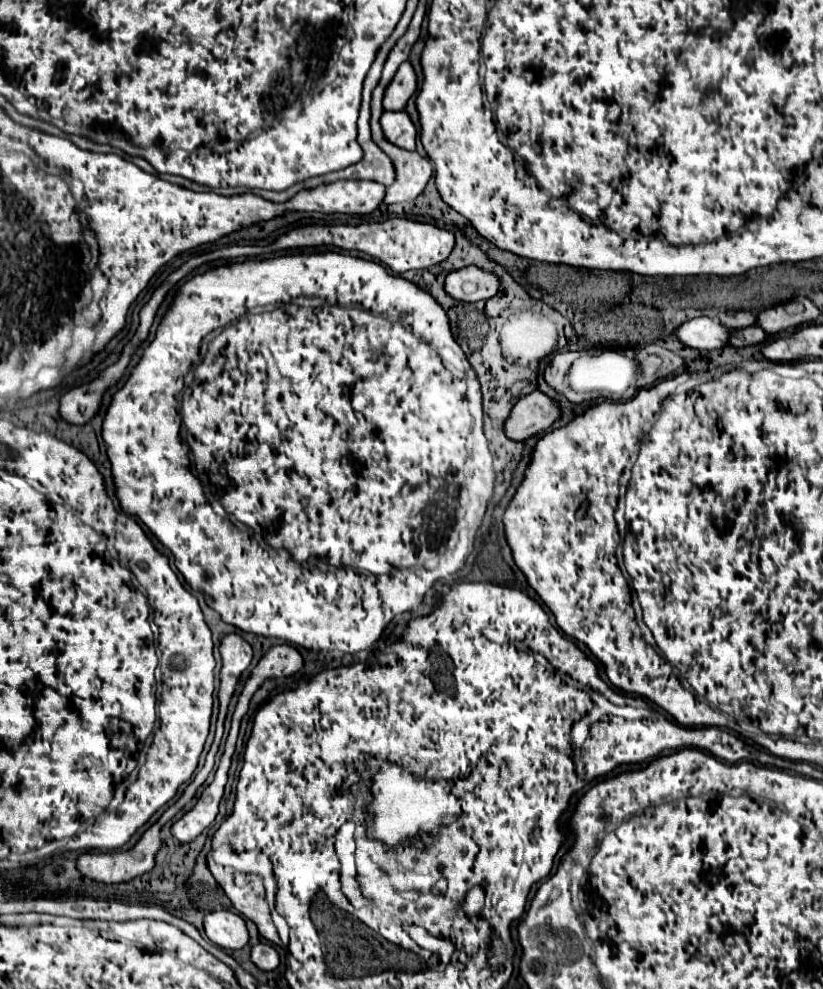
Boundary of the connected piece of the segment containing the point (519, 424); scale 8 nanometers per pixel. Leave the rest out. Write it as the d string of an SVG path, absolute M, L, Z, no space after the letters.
M533 391L517 401L511 417L505 423L507 437L515 441L525 441L541 431L551 429L553 423L561 419L561 405L541 391Z

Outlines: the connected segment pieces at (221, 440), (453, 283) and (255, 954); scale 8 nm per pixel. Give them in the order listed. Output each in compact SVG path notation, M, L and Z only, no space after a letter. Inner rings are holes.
M297 251L297 253L287 253L287 255L279 255L279 257L271 257L271 259L263 259L263 261L255 261L255 259L247 259L247 261L243 261L243 263L231 263L231 265L219 265L219 267L211 267L211 269L207 269L207 271L205 271L205 273L199 273L199 275L195 275L195 277L191 277L191 279L189 279L189 281L187 281L187 283L185 283L185 285L181 285L181 287L179 287L179 289L177 289L177 293L175 293L175 297L173 297L173 301L171 301L171 305L169 305L169 309L167 309L167 313L165 313L165 315L163 315L163 319L161 319L161 323L159 323L159 327L157 327L157 335L155 335L155 339L153 339L153 341L151 341L151 343L149 343L149 345L147 345L147 347L145 347L145 353L143 353L143 355L141 355L141 359L139 359L139 363L137 363L137 365L135 365L135 367L133 367L133 371L131 371L131 375L129 375L129 377L127 377L127 381L125 381L125 383L123 383L123 387L121 387L121 389L117 389L117 391L115 391L115 393L113 393L113 397L111 397L111 403L109 403L109 407L107 407L107 413L105 413L105 419L103 419L103 431L101 431L101 435L103 435L103 441L105 441L105 445L107 445L107 457L109 457L109 463L111 463L111 473L113 473L113 485L115 485L115 495L117 495L117 499L119 499L119 503L121 503L121 509L123 509L123 511L125 511L125 513L129 513L129 515L137 515L137 517L139 517L139 519L141 519L141 521L143 521L143 523L145 523L145 525L147 525L147 527L149 527L149 529L151 529L151 531L153 531L153 535L155 535L155 537L157 537L157 539L159 539L159 541L161 541L161 543L163 543L163 545L165 545L165 547L167 547L167 549L169 549L169 551L171 551L171 553L173 553L173 557L175 557L175 565L177 565L177 569L179 569L179 571L181 571L181 575L183 575L183 577L185 577L185 581L187 581L187 585L189 585L189 587L191 587L191 589L193 589L193 591L199 591L199 593L203 593L203 595L207 595L207 597L211 597L211 601L205 601L205 603L207 603L207 605L209 605L209 607L211 607L211 609L213 609L213 611L217 611L217 613L219 613L219 615L221 615L221 619L223 619L223 621L225 621L225 623L229 623L229 625L233 625L233 627L237 627L237 629L241 629L241 631L245 631L245 633L255 633L255 635L261 635L261 637L271 637L271 639L279 639L279 641L283 641L283 643L289 643L289 645L295 645L295 647L305 647L305 649L313 649L313 651L323 651L323 649L325 649L325 651L341 651L341 653L359 653L359 651L363 651L363 649L369 649L369 647L371 647L371 645L375 645L375 643L377 643L377 641L379 641L379 639L381 639L381 637L383 637L383 633L385 633L385 629L387 629L387 627L389 627L389 623L391 623L391 621L393 621L393 619L395 619L395 617L399 617L399 615L403 615L403 613L407 613L407 611L413 611L413 609L417 609L417 607L419 607L419 605L421 605L421 603L423 603L423 597L425 597L425 595L427 595L427 591L429 591L429 589L431 589L431 587L433 587L433 585L435 585L435 583L437 583L437 581L439 581L439 579L443 579L443 577L447 577L447 575L453 575L453 573L457 573L457 571L461 571L461 569L463 569L463 567L465 567L465 561L467 561L467 557L469 557L469 555L471 555L471 553L473 553L473 549L475 549L475 537L477 537L477 531L479 531L479 527L481 527L481 525L483 525L483 517L485 517L485 511L487 511L487 505L489 505L489 501L491 501L491 499L493 499L493 493L495 493L495 471L493 471L493 455L491 455L491 451L489 451L489 445L487 445L487 437L485 437L485 433L483 433L483 397L481 397L481 385L479 385L479 379L477 379L477 373L475 373L475 369L473 369L473 367L471 367L471 363L469 363L469 359L467 359L467 355L465 355L465 351L463 351L463 349L461 349L461 345L459 345L459 343L457 343L457 339L455 339L455 335L453 335L453 331L451 331L451 323L449 323L449 317L447 317L447 313L445 313L445 309L443 309L443 307L441 307L441 305L439 305L439 303L437 303L437 301L435 301L435 297L433 297L433 295L431 295L431 293L429 293L429 291L425 291L425 289L421 289L421 287L419 287L419 285L417 285L417 283L413 283L413 281L409 281L409 279L405 279L405 277L401 277L401 275L395 275L395 273L389 273L389 271L387 271L387 269L385 269L385 267L383 267L383 265L381 265L381 263L377 263L377 261L371 261L371 259L361 259L361 257L355 257L355 255L345 255L345 253L337 253L337 251ZM295 295L323 295L323 297L325 297L325 299L327 299L327 301L329 301L329 303L331 303L331 305L325 305L325 309L323 309L323 305L321 305L321 307L313 307L313 305L309 305L309 307L305 307L305 305L295 305L295 303L289 303L289 301L291 301L291 297L295 297ZM269 303L285 303L285 305L281 305L281 307L275 307L275 309L273 309L273 307L267 307L267 309L263 309L263 311L255 311L255 309L253 309L253 307L258 307L258 306L260 306L260 305L269 305ZM219 327L221 327L221 331L219 331L219 335L217 335L217 337L215 337L215 339L213 339L213 341L211 341L211 343L209 343L209 347L207 347L207 353L205 353L205 355L203 355L203 361L201 361L201 365L199 365L199 367L197 367L197 369L195 369L195 375L193 375L193 383L191 383L191 385L189 385L189 387L187 387L187 389L185 389L185 391L183 391L183 401L181 401L181 416L180 416L180 405L179 405L179 404L178 404L178 402L177 402L177 391L179 391L179 389L181 389L181 387L183 387L183 377L185 377L185 375L187 375L187 367L189 367L189 363L194 363L194 362L196 362L196 361L198 361L198 360L199 360L199 358L200 358L200 348L201 348L201 339L203 339L203 335L207 335L207 333L209 333L209 331L213 331L213 329L219 329ZM182 421L183 421L183 425L185 425L185 429L187 429L187 445L186 445L186 444L185 444L185 443L184 443L184 442L183 442L183 441L181 441L181 430L182 430ZM190 451L191 451L191 455L193 455L193 461L195 461L195 469L197 469L197 473L205 473L205 477L207 477L207 479L209 479L209 483L211 483L211 485L215 485L215 489L219 489L219 493L221 493L221 495L223 495L223 497L221 497L221 503L223 503L223 509L225 509L225 511L227 511L227 515L229 515L229 517L231 517L231 519L233 519L233 523L227 523L227 517L219 517L219 515L217 515L217 513L213 513L213 509L211 509L211 507L209 507L209 503L207 503L207 499L205 499L205 495L203 495L203 491L201 491L201 483L199 483L199 481L197 481L197 479L195 479L195 477L193 477L193 475L191 475L191 471L189 471L189 465L190 465L190 458L189 458L189 456L190 456ZM239 523L241 523L241 525L243 525L243 527L247 527L247 531L241 531L241 529L239 529L239 527L237 527L237 525L239 525ZM253 533L257 533L257 535L259 535L259 541L257 541L257 539L255 539L255 537L253 537Z
M463 267L447 275L445 291L459 301L485 301L499 293L499 277L481 267Z
M259 943L251 949L251 959L263 971L273 971L279 967L279 953L275 951L275 947L265 943Z

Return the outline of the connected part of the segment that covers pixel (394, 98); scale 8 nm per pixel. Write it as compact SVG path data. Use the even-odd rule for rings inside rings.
M405 61L397 75L393 77L391 85L387 87L385 91L385 97L383 97L383 107L387 111L401 111L405 109L409 97L417 91L417 73L415 73L415 67Z

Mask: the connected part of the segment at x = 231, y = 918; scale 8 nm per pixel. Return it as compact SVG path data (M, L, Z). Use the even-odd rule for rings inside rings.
M213 911L205 917L205 935L221 949L243 949L249 943L245 919L231 911Z

